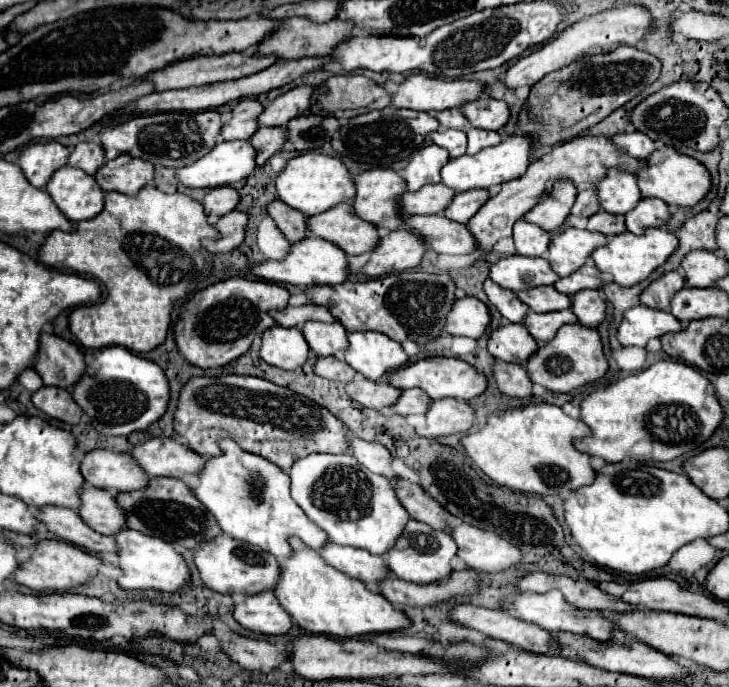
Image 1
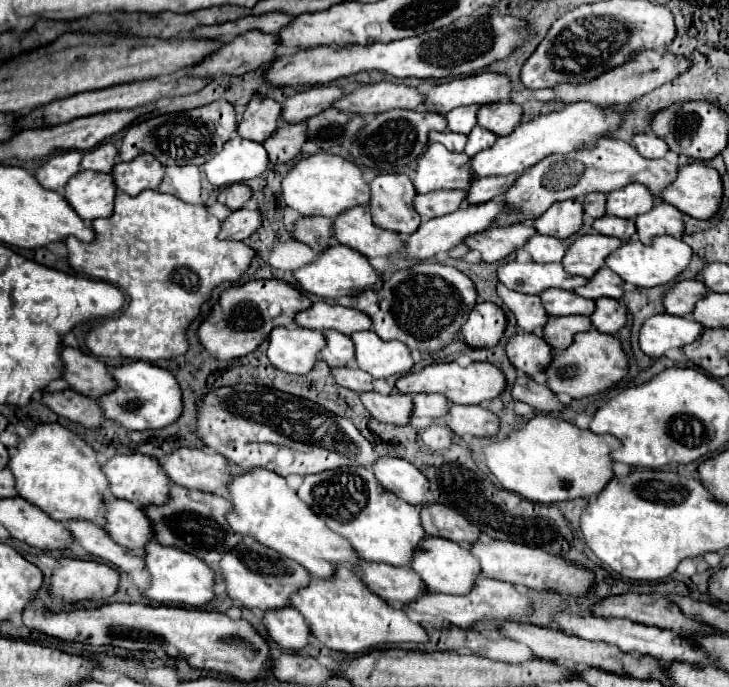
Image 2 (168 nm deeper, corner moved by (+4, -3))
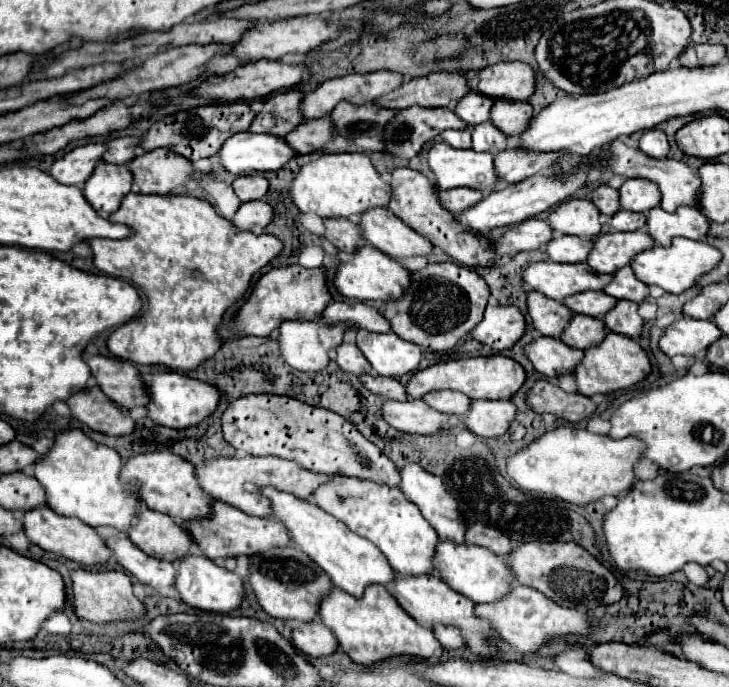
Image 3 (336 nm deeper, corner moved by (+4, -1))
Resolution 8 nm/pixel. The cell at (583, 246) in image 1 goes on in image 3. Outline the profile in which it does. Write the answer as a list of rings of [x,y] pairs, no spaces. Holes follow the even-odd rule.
[[[605,233],[595,241],[587,263],[597,273],[613,273],[629,265],[629,259],[637,255],[637,251],[645,251],[653,245],[647,233]]]

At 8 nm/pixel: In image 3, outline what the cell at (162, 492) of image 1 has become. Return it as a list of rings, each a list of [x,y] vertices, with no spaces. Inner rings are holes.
[[[211,501],[211,515],[201,519],[191,519],[187,531],[191,535],[191,541],[209,559],[255,555],[255,553],[267,551],[269,547],[277,547],[277,545],[285,547],[289,543],[289,535],[285,535],[285,527],[281,527],[281,523],[277,523],[275,519],[253,517],[221,501]]]

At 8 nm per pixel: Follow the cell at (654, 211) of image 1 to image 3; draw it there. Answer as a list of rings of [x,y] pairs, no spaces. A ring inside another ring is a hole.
[[[655,207],[647,213],[647,233],[657,245],[663,247],[669,247],[673,237],[701,239],[707,229],[709,221],[697,207],[679,207],[675,213],[665,213],[661,207]]]

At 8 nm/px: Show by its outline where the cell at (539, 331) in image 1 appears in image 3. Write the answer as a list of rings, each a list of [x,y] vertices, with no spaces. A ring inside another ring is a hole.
[[[573,315],[561,333],[561,341],[571,349],[587,349],[605,337],[605,323],[589,315]]]

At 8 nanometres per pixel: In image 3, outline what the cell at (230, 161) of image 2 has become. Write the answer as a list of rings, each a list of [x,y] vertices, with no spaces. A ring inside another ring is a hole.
[[[235,133],[223,143],[219,151],[219,163],[233,175],[251,175],[277,171],[293,155],[295,151],[281,137],[273,137],[267,133]]]

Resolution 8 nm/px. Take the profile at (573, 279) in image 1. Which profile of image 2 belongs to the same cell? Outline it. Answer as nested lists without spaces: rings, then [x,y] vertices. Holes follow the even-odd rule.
[[[603,267],[599,273],[595,273],[589,279],[587,285],[575,289],[575,293],[579,293],[581,297],[589,297],[589,299],[601,299],[601,297],[621,299],[625,289],[623,289],[621,277],[617,277],[617,273],[613,273],[609,267]]]

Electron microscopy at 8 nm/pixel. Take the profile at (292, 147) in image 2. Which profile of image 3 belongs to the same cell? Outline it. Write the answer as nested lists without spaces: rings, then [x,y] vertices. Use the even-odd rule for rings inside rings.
[[[329,117],[321,119],[305,119],[295,131],[285,135],[287,145],[299,153],[307,155],[317,149],[321,149],[327,141],[333,137],[333,123],[329,123]]]

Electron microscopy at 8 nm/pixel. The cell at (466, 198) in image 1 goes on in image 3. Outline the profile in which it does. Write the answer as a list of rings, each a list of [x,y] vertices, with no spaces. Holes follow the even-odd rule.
[[[505,149],[495,157],[495,173],[501,183],[519,183],[535,173],[545,173],[561,153],[555,155],[525,155],[525,151]]]

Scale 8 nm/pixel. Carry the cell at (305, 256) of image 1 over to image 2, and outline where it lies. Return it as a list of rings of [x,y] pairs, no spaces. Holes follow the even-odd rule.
[[[347,245],[329,247],[327,251],[321,253],[319,261],[303,265],[301,269],[297,269],[295,277],[307,293],[313,293],[313,295],[319,295],[319,297],[325,297],[325,299],[363,293],[367,289],[377,287],[377,281],[379,281],[379,285],[383,281],[383,277],[369,265],[369,259],[365,255],[359,255],[355,249],[349,249]]]

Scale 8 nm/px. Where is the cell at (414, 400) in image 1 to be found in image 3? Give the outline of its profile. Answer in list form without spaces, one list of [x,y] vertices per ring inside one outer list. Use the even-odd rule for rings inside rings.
[[[431,391],[423,397],[423,401],[439,413],[447,415],[463,415],[469,409],[471,399],[457,391]]]

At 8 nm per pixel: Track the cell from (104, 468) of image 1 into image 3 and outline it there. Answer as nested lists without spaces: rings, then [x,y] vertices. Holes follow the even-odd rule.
[[[155,451],[133,455],[121,469],[121,481],[125,487],[135,489],[137,499],[149,509],[165,513],[179,523],[185,523],[185,519],[197,519],[197,515],[205,515],[205,507],[209,507],[211,499],[205,495],[205,491],[201,491],[201,487],[197,487],[193,465],[173,453]]]

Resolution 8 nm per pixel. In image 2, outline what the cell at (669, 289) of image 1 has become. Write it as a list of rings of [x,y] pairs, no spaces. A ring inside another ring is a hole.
[[[679,281],[665,295],[665,309],[669,315],[691,315],[693,305],[705,295],[707,287],[703,281]]]

